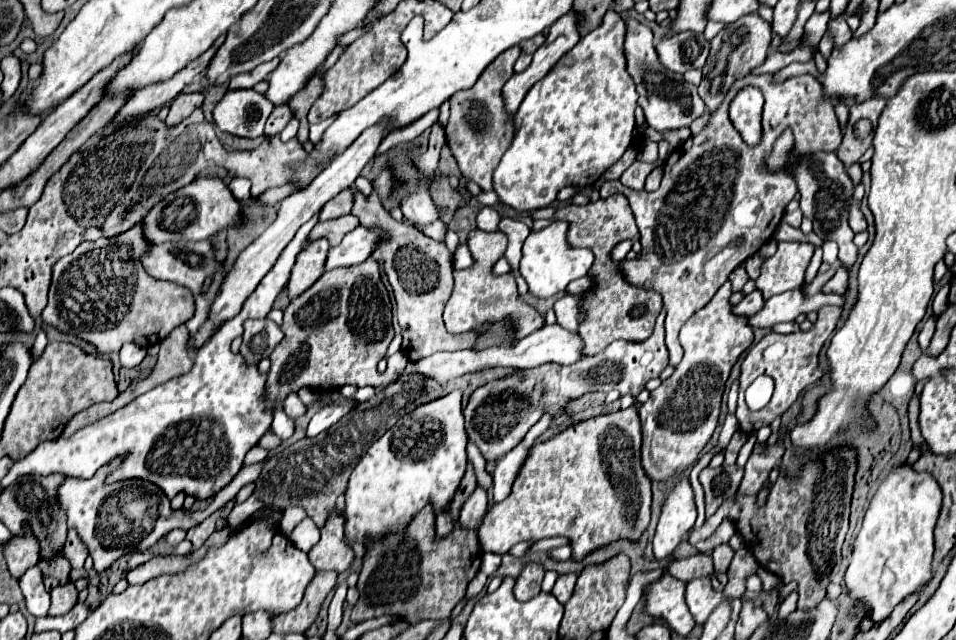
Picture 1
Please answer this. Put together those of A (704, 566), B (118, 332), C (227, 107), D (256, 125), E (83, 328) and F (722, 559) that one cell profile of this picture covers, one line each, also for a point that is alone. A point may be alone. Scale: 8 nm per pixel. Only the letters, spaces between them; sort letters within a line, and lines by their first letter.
A
B E
C D
F

